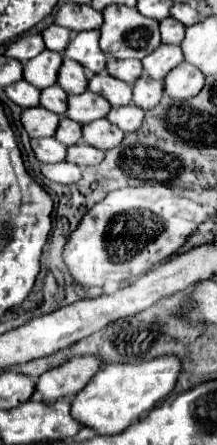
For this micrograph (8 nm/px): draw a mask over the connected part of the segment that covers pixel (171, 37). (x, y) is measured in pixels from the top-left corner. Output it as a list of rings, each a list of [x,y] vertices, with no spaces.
[[[166,17],[160,23],[160,33],[162,33],[162,43],[176,43],[180,45],[184,39],[186,27],[180,21],[174,21],[174,17]]]

